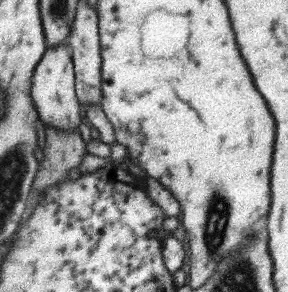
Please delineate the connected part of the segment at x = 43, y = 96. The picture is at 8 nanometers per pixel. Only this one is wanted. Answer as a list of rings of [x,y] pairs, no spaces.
[[[65,42],[45,49],[31,73],[29,97],[33,109],[37,112],[37,118],[41,120],[42,127],[49,126],[53,130],[63,130],[63,132],[79,130],[81,112],[79,112],[79,104],[75,97],[71,52]]]

